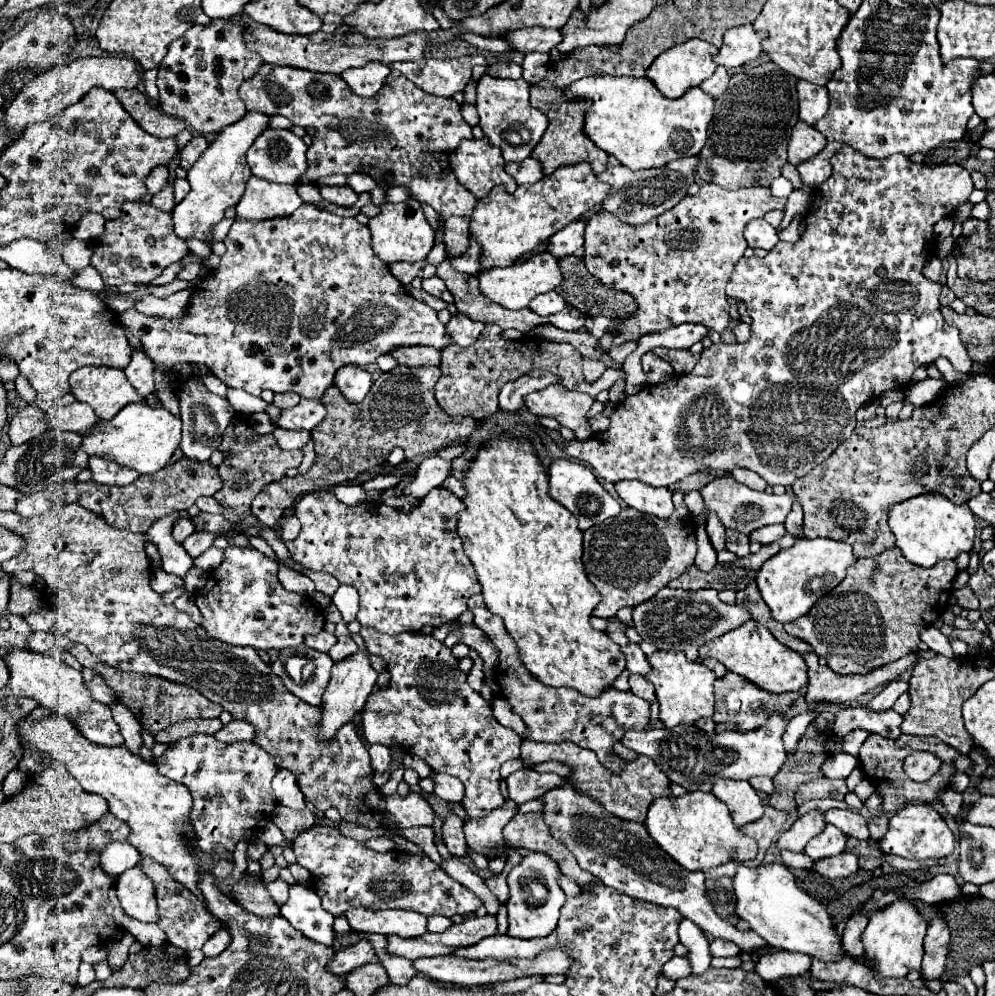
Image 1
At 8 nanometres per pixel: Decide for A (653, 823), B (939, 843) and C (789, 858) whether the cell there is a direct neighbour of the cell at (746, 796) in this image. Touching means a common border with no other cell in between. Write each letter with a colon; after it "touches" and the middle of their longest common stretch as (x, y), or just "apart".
A: touches (727, 808)
B: apart
C: apart

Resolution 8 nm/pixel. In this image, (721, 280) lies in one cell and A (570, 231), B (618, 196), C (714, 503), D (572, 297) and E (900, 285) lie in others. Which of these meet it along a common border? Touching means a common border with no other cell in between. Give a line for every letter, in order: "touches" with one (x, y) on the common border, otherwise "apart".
A: touches (583, 234)
B: touches (646, 222)
C: apart
D: touches (598, 278)
E: touches (731, 276)

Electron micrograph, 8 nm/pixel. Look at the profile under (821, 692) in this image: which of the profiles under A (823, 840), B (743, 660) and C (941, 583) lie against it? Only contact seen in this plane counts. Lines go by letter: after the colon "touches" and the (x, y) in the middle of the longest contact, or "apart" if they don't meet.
A: apart
B: touches (808, 668)
C: touches (870, 670)

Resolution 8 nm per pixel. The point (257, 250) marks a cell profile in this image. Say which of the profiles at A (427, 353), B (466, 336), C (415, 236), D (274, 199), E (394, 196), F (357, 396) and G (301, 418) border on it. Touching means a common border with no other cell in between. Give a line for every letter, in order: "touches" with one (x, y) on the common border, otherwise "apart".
A: touches (415, 344)
B: touches (449, 334)
C: touches (373, 247)
D: touches (269, 218)
E: apart
F: touches (344, 366)
G: touches (311, 397)

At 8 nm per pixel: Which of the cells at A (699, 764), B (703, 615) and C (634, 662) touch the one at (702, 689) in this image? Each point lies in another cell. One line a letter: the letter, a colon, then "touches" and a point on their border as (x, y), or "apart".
A: touches (678, 725)
B: touches (678, 652)
C: touches (650, 665)

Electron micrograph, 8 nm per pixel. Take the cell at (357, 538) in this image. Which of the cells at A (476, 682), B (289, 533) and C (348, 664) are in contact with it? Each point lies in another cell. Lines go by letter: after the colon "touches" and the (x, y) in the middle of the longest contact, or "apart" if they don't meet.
A: apart
B: touches (300, 526)
C: apart

